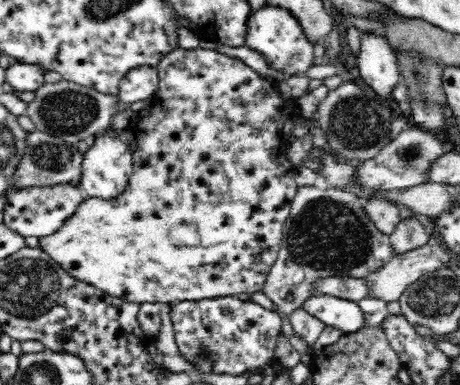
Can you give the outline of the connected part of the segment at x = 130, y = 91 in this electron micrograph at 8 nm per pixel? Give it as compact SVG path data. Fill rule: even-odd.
M139 66L129 70L119 86L118 99L123 104L145 100L158 89L158 70L153 66Z

